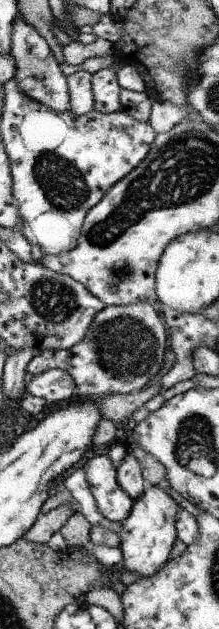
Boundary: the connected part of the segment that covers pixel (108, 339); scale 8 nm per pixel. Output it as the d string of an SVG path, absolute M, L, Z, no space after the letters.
M151 304L107 306L95 316L81 342L69 349L37 351L26 370L29 377L52 369L67 372L81 398L141 391L163 368L165 352L169 348L167 334L164 319Z

